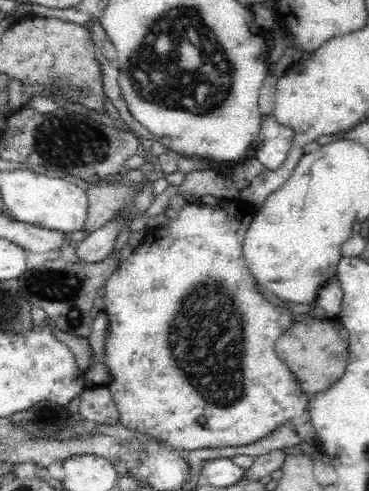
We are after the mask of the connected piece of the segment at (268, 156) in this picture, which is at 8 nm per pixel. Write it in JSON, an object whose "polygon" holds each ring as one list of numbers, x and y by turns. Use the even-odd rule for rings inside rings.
{"polygon":[[273,115,265,116,261,121,254,157,263,164,263,168,274,171,286,161,293,139,292,128,279,124]]}

